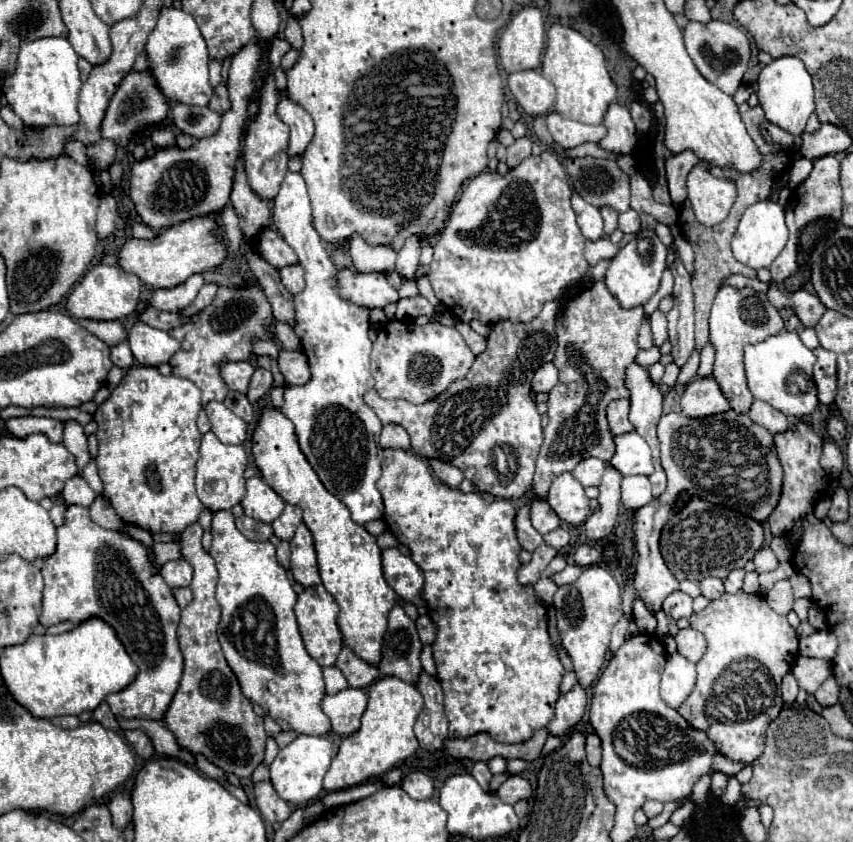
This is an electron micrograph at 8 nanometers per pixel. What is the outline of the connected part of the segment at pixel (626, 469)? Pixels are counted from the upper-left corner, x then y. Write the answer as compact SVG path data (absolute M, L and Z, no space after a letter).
M637 432L615 436L615 444L617 444L617 452L615 452L611 464L623 476L631 476L631 474L649 476L649 474L653 474L655 468L653 468L651 448Z

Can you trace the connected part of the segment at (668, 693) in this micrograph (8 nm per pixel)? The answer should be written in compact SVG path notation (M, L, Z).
M673 652L667 656L667 664L665 664L665 672L661 678L661 696L663 700L673 706L679 708L683 704L683 700L693 692L695 688L695 664L685 660L685 656L681 656L679 652Z

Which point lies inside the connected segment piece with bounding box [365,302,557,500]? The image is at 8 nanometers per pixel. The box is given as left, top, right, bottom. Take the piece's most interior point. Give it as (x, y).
(487, 424)

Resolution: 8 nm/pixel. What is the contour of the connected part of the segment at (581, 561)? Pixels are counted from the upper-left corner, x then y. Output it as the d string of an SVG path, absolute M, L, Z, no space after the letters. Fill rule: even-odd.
M585 544L585 546L579 546L579 548L575 550L573 560L575 560L579 566L591 566L591 564L597 564L597 562L599 562L599 552L597 552L593 546Z

